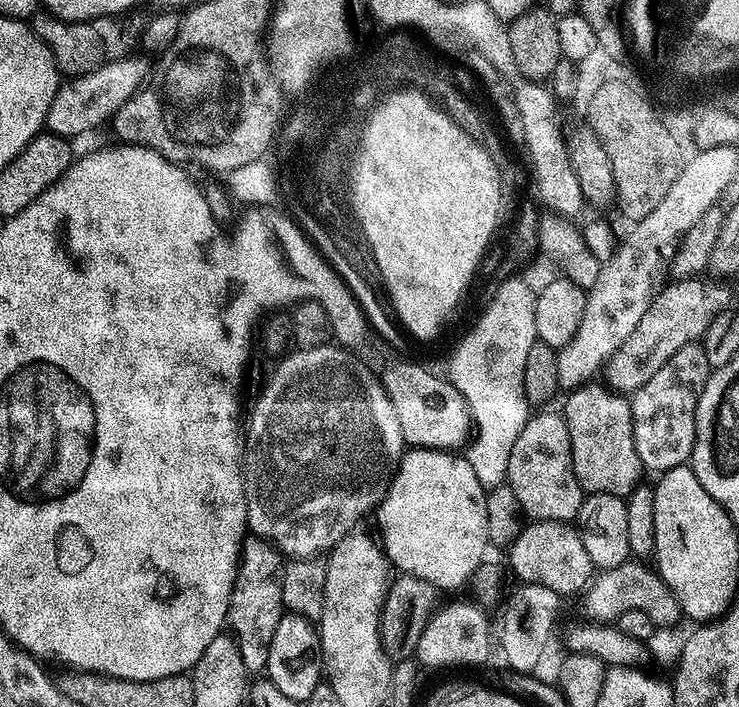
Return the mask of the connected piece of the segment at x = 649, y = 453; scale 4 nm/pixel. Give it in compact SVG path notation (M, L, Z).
M699 343L682 346L637 392L631 393L632 429L638 458L649 473L663 474L687 465L696 441L696 407L709 374L706 354Z

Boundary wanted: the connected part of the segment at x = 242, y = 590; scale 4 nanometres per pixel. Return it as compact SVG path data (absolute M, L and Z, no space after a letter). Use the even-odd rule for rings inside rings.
M245 535L244 544L240 547L240 567L236 570L236 581L228 599L227 627L235 637L236 644L241 650L242 662L250 674L265 671L270 658L270 638L274 638L274 630L278 630L278 622L285 614L284 599L282 598L282 553L275 544L263 536Z

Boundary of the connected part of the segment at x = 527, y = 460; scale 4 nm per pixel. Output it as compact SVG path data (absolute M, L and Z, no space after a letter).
M540 410L537 414L529 415L526 426L522 426L522 434L518 434L518 438L514 441L514 450L510 450L510 466L508 467L508 479L506 481L508 487L514 490L514 498L518 498L520 503L521 513L529 521L535 522L537 520L562 520L565 522L575 521L576 515L580 513L580 507L585 498L585 491L581 488L578 478L574 474L574 466L572 465L572 451L570 450L570 430L566 426L563 415L559 411L556 412L544 412L548 410Z

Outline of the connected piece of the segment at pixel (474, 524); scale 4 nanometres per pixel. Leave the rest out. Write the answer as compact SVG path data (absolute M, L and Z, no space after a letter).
M412 448L405 451L399 468L385 494L384 500L374 512L380 523L378 532L389 565L405 576L422 578L437 590L460 588L481 571L484 551L490 548L486 530L486 489L474 478L470 462L452 450L438 448Z

